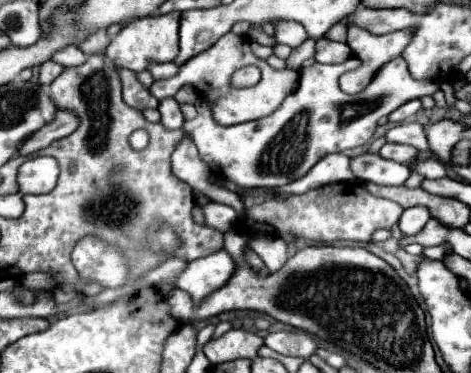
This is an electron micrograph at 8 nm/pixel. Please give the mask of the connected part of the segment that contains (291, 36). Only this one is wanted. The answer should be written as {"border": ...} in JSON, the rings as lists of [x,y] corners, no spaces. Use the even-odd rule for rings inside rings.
{"border":[[[279,19],[279,21],[273,21],[273,27],[275,27],[277,43],[285,43],[289,47],[297,47],[307,39],[307,33],[301,27],[301,23]]]}

